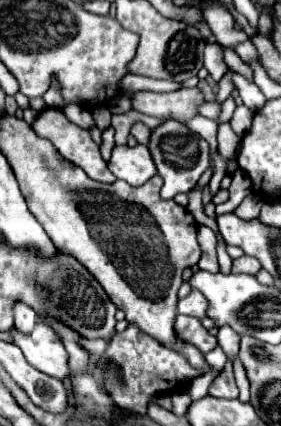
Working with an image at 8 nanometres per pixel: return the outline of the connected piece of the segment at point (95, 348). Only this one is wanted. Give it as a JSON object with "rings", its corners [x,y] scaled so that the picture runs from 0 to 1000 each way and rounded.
{"rings":[[[342,793],[342,798],[285,798],[285,812],[320,831],[320,854],[342,854],[342,845],[356,845],[356,836],[370,831],[377,812],[384,812],[384,798],[363,798],[363,793]]]}

